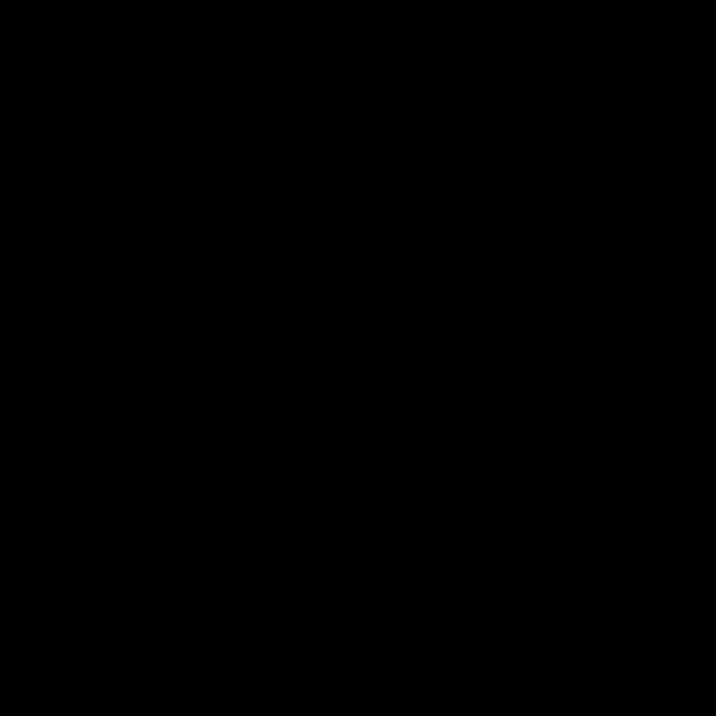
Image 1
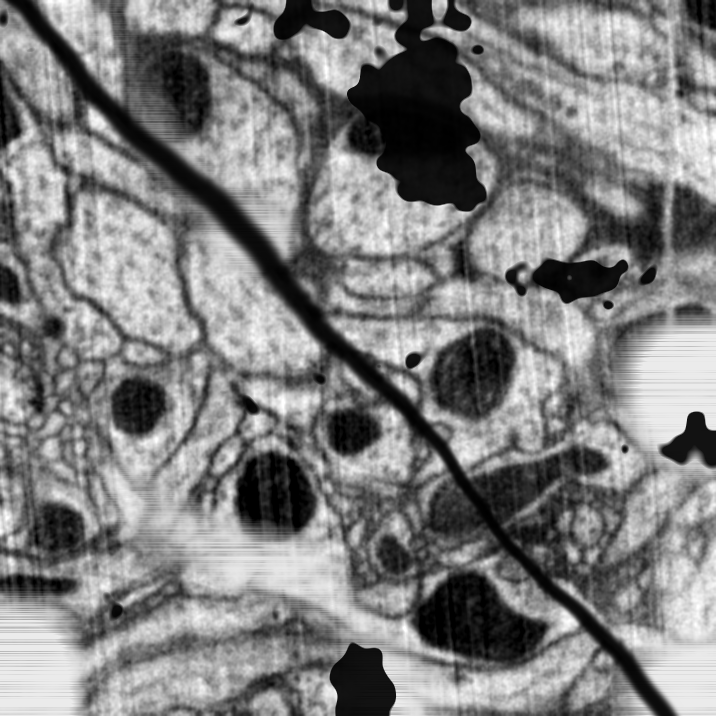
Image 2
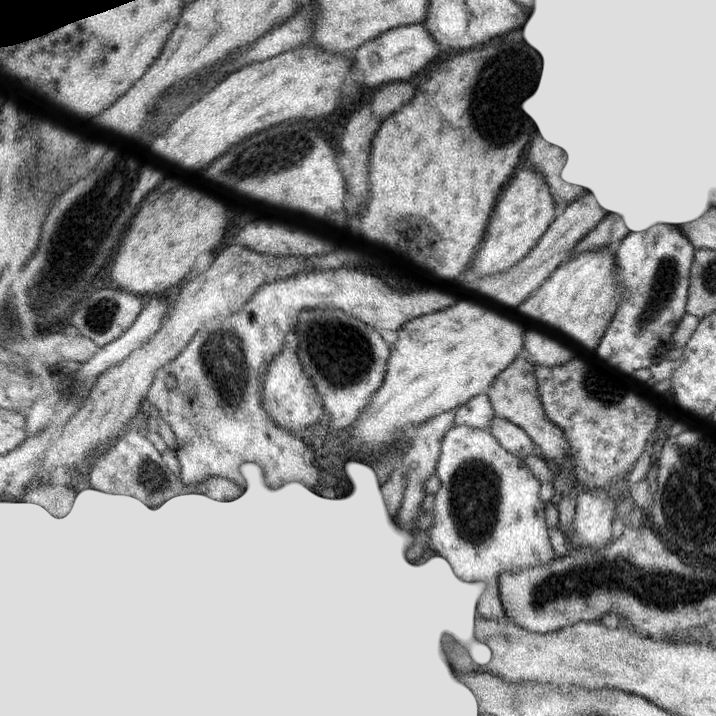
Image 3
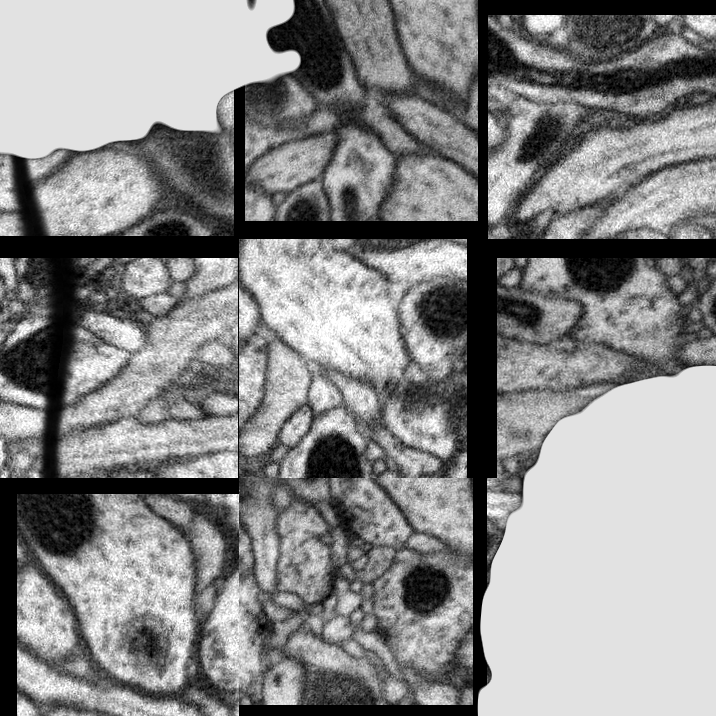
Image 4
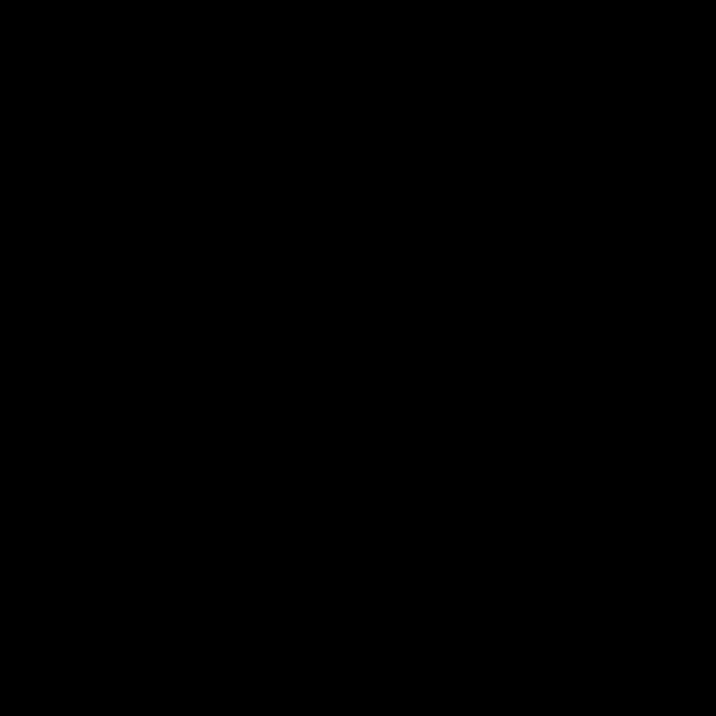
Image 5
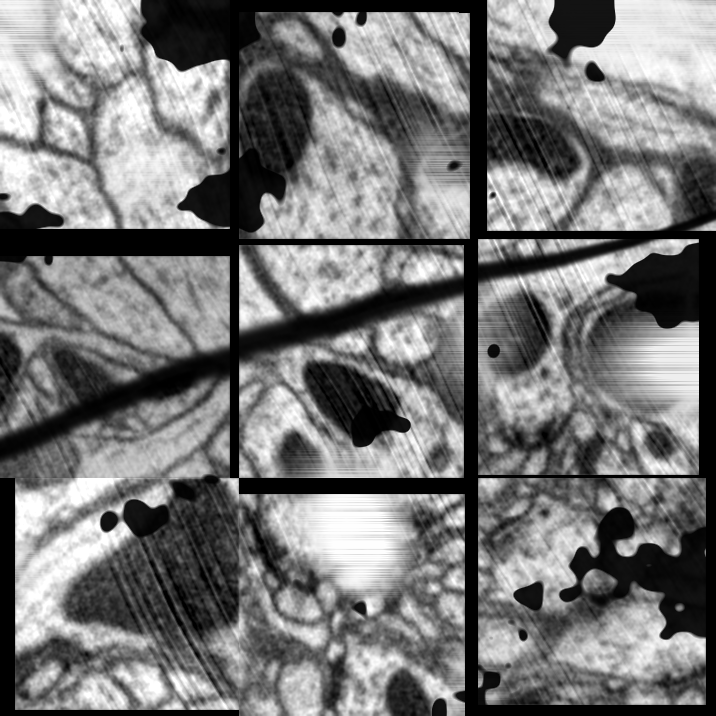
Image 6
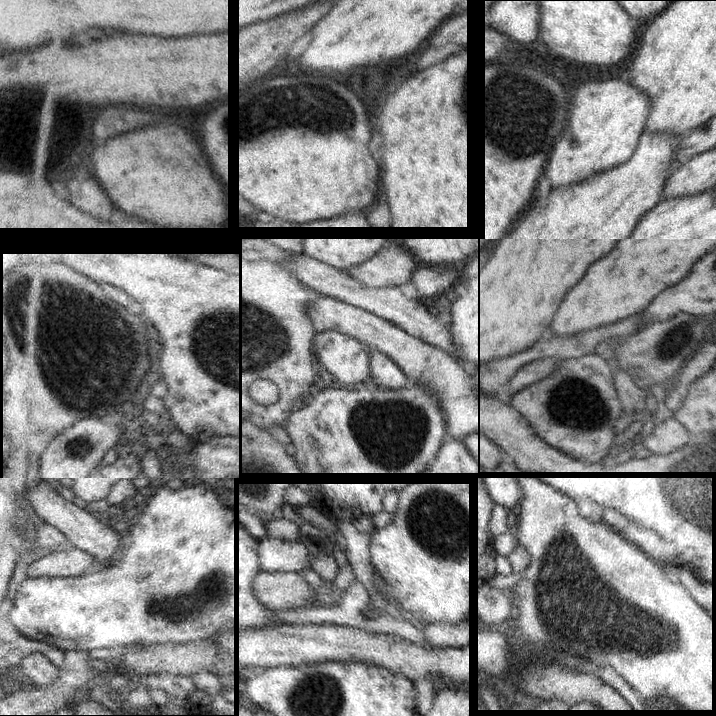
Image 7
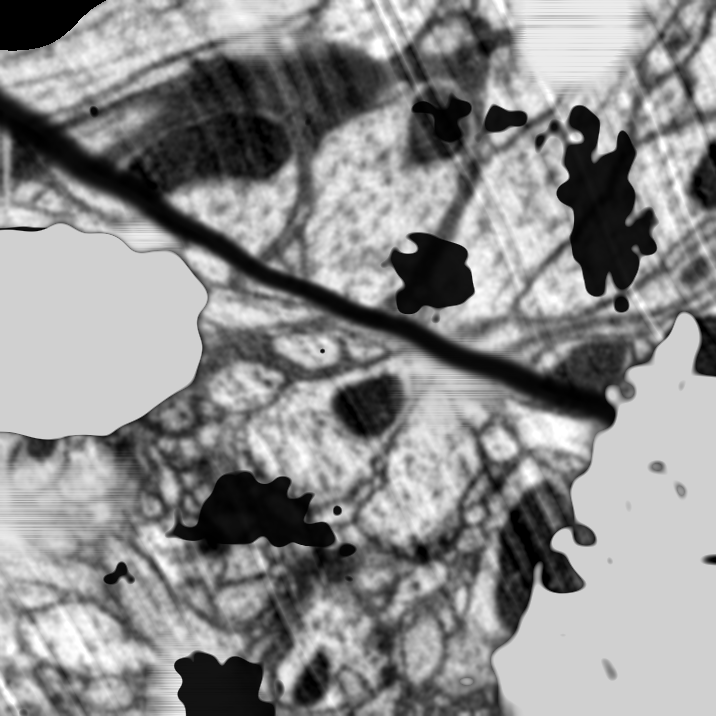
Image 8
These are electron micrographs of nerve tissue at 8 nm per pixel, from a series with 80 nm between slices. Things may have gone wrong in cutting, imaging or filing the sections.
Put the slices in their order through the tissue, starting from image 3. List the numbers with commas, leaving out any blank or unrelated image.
3, 4, 2, 7, 6, 8

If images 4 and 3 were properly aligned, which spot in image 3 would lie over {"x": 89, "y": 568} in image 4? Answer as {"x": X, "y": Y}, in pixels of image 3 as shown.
{"x": 471, "y": 167}

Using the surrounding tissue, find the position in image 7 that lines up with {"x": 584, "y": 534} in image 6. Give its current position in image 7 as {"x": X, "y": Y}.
{"x": 153, "y": 522}

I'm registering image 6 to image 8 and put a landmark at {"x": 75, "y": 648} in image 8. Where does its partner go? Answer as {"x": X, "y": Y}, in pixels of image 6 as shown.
{"x": 671, "y": 652}

